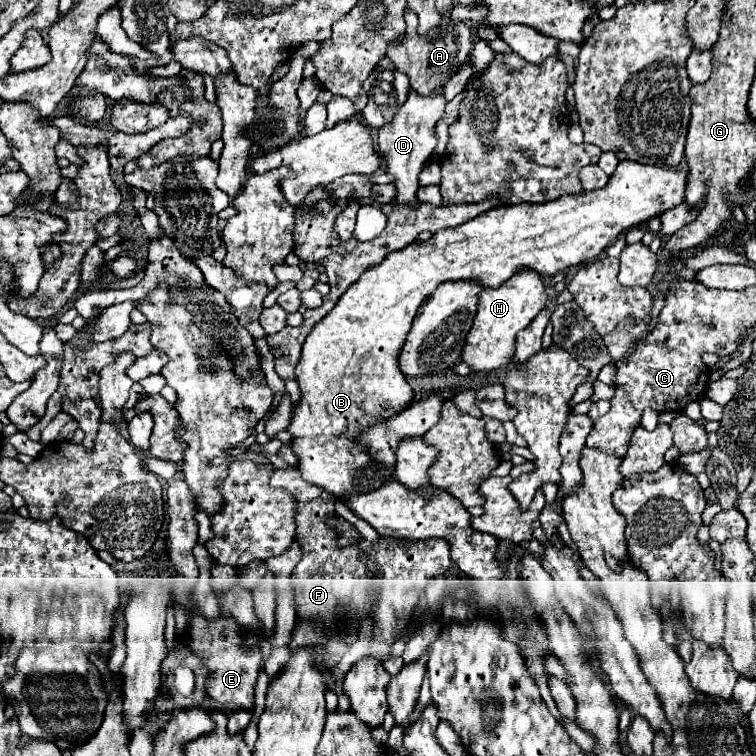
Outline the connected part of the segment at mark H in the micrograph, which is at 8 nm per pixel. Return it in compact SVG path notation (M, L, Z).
M521 270L499 288L485 288L479 296L479 310L465 338L461 360L473 372L493 372L507 366L507 358L515 352L515 336L527 328L531 320L545 308L547 294L541 276L533 270Z

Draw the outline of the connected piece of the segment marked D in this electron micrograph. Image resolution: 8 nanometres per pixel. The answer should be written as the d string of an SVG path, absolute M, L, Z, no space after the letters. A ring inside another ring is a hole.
M439 88L433 96L419 96L415 90L409 90L405 104L399 108L395 118L391 122L387 122L387 126L381 126L377 130L377 134L379 134L377 142L379 142L379 150L385 158L385 164L387 164L387 172L395 176L395 186L397 186L395 202L409 202L409 204L417 202L415 200L417 198L415 192L419 188L417 176L437 146L435 124L439 118L443 118L445 104L447 102L443 98L443 88Z

